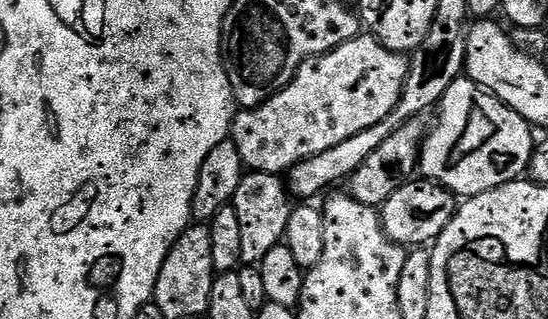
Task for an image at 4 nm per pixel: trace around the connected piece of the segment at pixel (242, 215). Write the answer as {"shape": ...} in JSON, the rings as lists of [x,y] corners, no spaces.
{"shape":[[[249,171],[242,174],[239,189],[235,189],[232,204],[239,216],[241,227],[241,262],[245,265],[259,265],[271,249],[282,246],[287,233],[287,221],[291,221],[295,203],[291,198],[286,180],[281,175],[262,171]]]}

